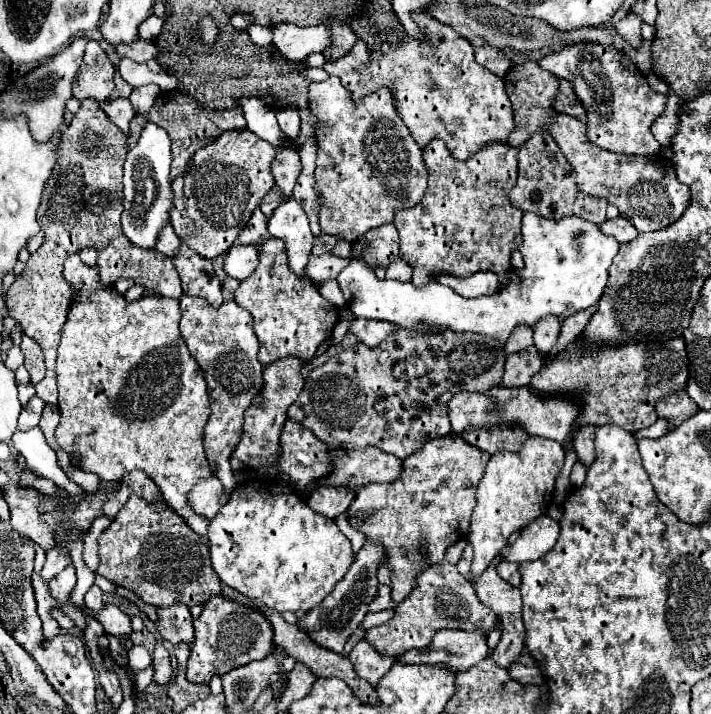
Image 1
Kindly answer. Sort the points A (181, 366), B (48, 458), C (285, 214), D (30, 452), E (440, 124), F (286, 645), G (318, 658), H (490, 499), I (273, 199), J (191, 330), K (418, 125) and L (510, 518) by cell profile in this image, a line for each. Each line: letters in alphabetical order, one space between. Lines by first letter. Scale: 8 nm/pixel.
A
B D
C
E K
F G
H L
I
J

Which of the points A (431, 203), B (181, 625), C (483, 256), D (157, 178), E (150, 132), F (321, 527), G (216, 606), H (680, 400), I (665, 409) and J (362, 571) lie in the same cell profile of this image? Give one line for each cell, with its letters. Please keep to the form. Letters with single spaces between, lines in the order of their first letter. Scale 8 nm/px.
A C
B
D E
F
G
H I
J

